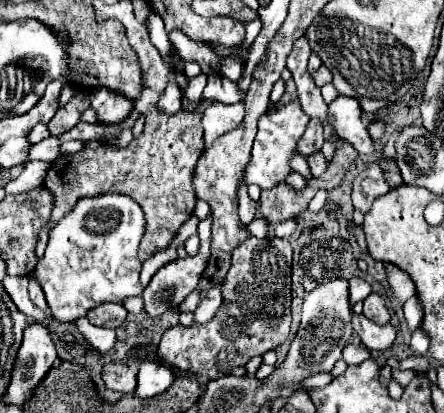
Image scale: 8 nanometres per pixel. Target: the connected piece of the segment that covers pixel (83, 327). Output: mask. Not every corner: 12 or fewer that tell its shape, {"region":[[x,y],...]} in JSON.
{"region":[[86,317],[78,331],[100,353],[116,345],[116,331],[94,327]]}

